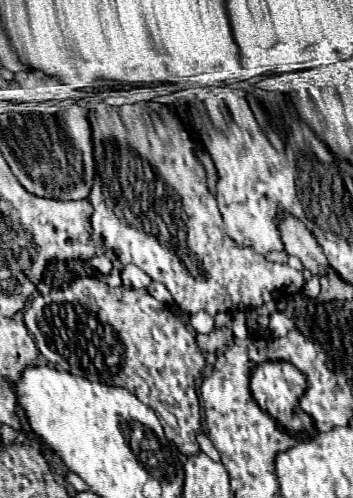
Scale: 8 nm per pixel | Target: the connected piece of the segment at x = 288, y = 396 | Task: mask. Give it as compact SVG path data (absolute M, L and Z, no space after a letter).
M280 360L280 362L264 362L264 364L258 364L258 366L254 368L254 372L252 372L252 378L250 378L252 396L254 396L254 400L258 402L258 406L260 406L264 412L268 412L280 426L286 426L288 430L297 427L300 429L302 428L302 431L308 430L308 434L314 432L315 435L317 432L313 429L314 422L312 418L303 410L298 410L298 398L304 394L306 389L306 376L304 376L296 366L292 366L290 362L284 362L284 360Z

